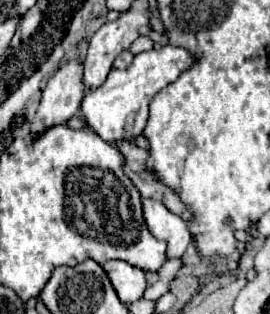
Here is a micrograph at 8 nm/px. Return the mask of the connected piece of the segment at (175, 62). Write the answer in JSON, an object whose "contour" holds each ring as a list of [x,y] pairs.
{"contour":[[[166,44],[160,50],[148,50],[134,56],[134,62],[126,70],[110,70],[106,82],[96,90],[86,92],[82,100],[82,114],[88,122],[88,128],[110,144],[116,144],[116,140],[120,138],[132,142],[134,136],[140,136],[146,126],[148,104],[154,94],[158,94],[164,86],[172,84],[194,62],[196,58],[190,54],[190,50]]]}

